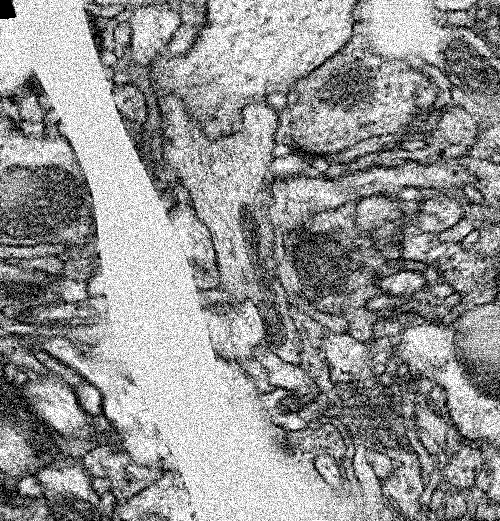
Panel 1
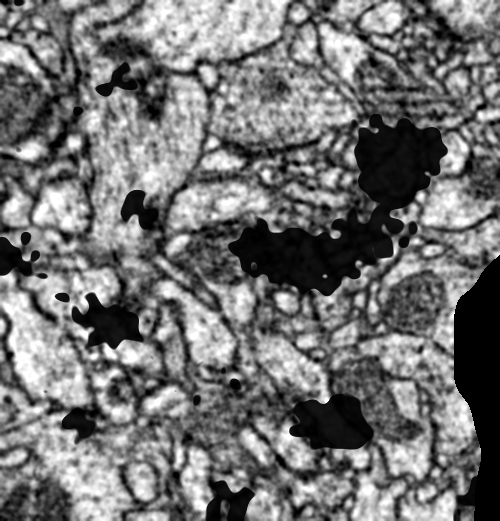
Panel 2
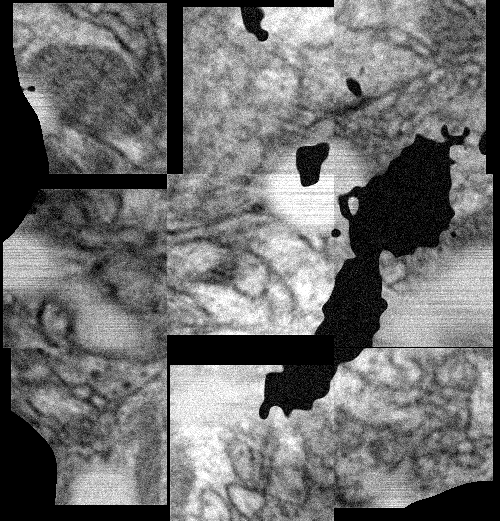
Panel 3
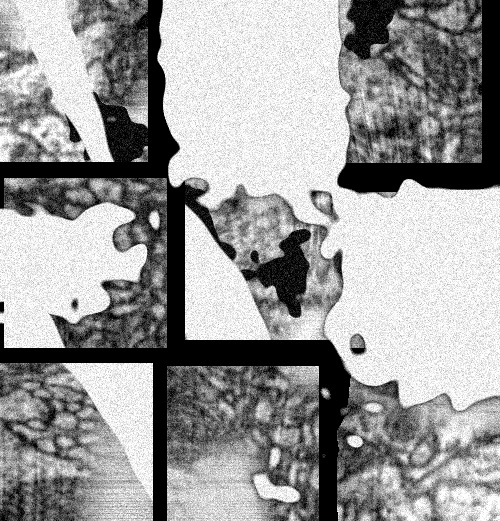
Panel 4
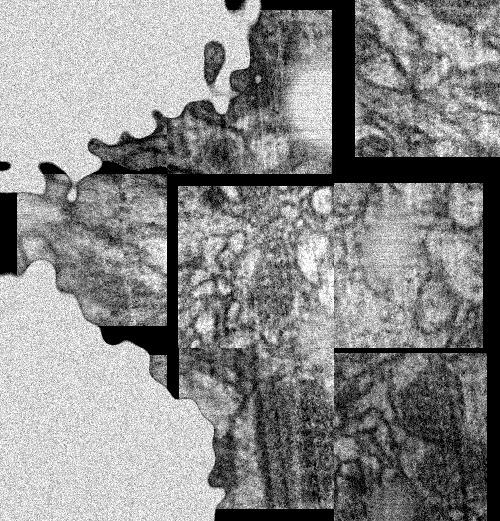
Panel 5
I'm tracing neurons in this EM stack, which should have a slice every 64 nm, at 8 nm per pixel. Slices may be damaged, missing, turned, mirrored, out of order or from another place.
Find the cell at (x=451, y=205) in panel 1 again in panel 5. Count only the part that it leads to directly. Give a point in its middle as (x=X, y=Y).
(x=243, y=340)

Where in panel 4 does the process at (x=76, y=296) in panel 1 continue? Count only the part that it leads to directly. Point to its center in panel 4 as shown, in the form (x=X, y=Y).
(x=422, y=455)

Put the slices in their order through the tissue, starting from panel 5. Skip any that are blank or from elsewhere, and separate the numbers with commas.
5, 4, 3, 2, 1

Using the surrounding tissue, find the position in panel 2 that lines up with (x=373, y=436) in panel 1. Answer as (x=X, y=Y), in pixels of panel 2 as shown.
(x=219, y=452)

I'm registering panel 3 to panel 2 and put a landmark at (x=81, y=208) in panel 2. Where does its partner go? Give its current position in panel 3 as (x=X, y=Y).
(x=163, y=217)

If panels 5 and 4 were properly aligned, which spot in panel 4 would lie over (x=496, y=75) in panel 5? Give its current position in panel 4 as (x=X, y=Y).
(x=17, y=184)

